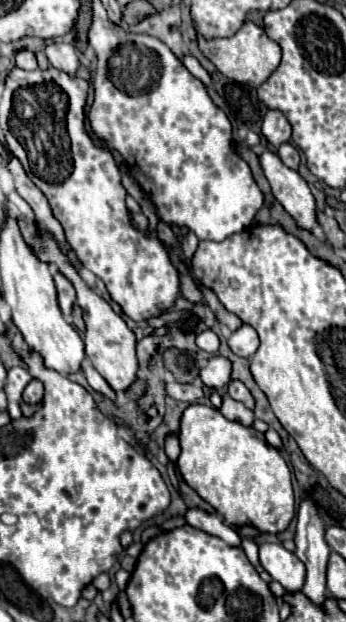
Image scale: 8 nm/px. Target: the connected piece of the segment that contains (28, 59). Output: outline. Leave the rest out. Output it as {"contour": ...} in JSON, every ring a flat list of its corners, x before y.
{"contour":[[20,51,16,55,16,65,20,69,36,69,38,63,36,63,36,55,32,51]]}

